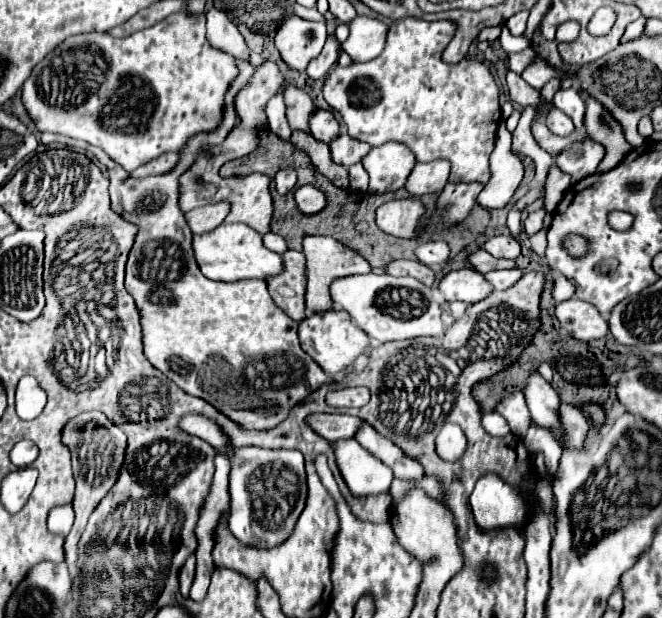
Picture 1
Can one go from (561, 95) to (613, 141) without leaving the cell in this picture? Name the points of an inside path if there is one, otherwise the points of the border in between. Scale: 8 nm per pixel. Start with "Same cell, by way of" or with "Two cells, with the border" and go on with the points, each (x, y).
Two cells, with the border (583, 95), (583, 98), (586, 102), (584, 129)

